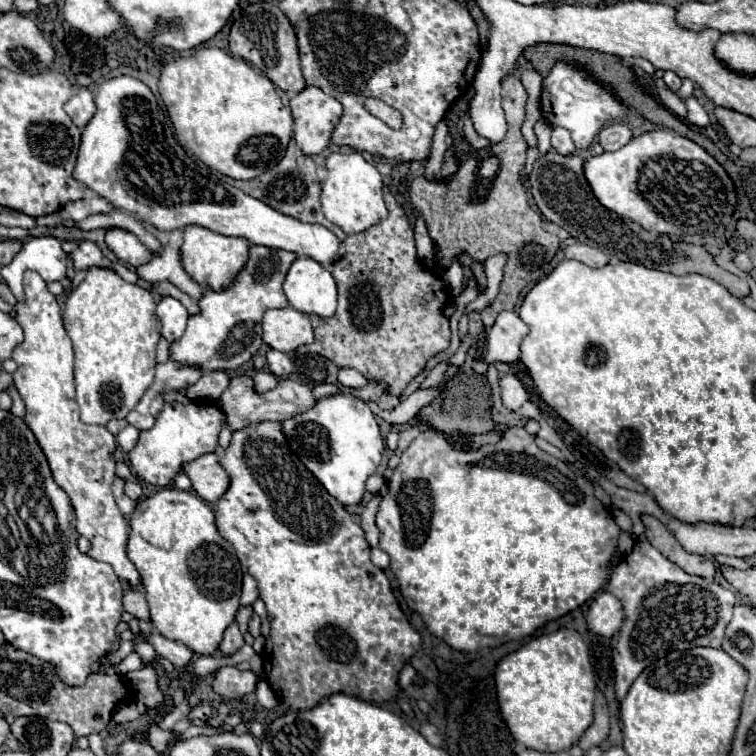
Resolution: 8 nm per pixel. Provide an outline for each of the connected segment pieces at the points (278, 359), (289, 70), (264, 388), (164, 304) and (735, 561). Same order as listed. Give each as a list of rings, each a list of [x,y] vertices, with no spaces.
[[[277,350],[267,352],[267,366],[277,378],[287,378],[289,374],[293,374],[293,368],[295,368],[289,354],[283,354]]]
[[[255,2],[249,4],[243,12],[239,12],[229,30],[229,50],[235,58],[243,58],[245,62],[259,66],[259,70],[283,92],[297,94],[305,88],[305,80],[301,76],[299,66],[295,30],[277,6],[269,2]]]
[[[257,370],[253,374],[253,388],[255,388],[255,392],[269,392],[275,386],[277,386],[277,378],[271,372]]]
[[[171,296],[161,298],[159,304],[157,304],[157,316],[159,316],[161,324],[163,324],[161,336],[167,342],[175,342],[175,340],[179,340],[179,336],[183,336],[189,314],[187,314],[185,306],[179,300],[175,300]]]
[[[715,556],[715,560],[717,560],[719,564],[727,564],[727,566],[730,566],[737,570],[747,570],[747,568],[751,568],[751,564],[749,564],[747,560],[743,560],[743,558],[730,556]]]

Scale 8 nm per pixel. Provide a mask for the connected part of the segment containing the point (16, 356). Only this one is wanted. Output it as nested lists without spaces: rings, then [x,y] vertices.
[[[31,270],[25,272],[23,286],[27,300],[15,308],[17,322],[25,330],[25,340],[13,350],[13,360],[19,364],[13,374],[13,382],[27,406],[25,422],[45,452],[55,482],[71,498],[77,516],[77,532],[91,542],[89,556],[109,562],[121,580],[139,584],[141,576],[125,550],[129,528],[111,492],[111,484],[115,480],[115,436],[105,426],[91,426],[79,418],[73,382],[73,346],[63,328],[61,308],[55,296],[47,290],[45,280]]]

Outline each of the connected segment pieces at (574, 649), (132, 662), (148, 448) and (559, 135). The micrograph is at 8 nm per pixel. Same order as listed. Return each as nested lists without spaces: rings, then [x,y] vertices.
[[[561,628],[505,656],[495,670],[495,686],[509,732],[527,748],[537,752],[569,750],[591,726],[597,684],[587,658],[587,644],[577,630]]]
[[[131,652],[131,654],[121,662],[121,666],[115,668],[115,672],[117,672],[119,676],[123,676],[123,674],[127,674],[127,672],[131,672],[131,670],[139,670],[139,668],[143,668],[143,666],[147,666],[147,664],[143,664],[141,656],[139,656],[137,652]]]
[[[165,402],[161,414],[157,416],[153,428],[143,430],[135,448],[127,454],[131,472],[145,484],[169,488],[173,486],[175,476],[183,470],[183,464],[195,460],[207,452],[217,450],[217,436],[225,424],[223,412],[215,404],[205,402]]]
[[[553,128],[553,136],[551,136],[551,146],[561,152],[561,154],[573,154],[575,142],[571,140],[571,134],[565,128]]]

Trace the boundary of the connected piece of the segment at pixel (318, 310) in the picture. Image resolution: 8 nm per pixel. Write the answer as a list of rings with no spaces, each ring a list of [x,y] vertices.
[[[299,256],[283,282],[289,304],[303,314],[331,318],[337,310],[337,286],[329,270],[313,258]]]

